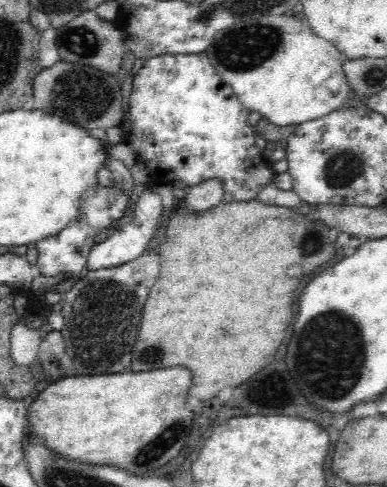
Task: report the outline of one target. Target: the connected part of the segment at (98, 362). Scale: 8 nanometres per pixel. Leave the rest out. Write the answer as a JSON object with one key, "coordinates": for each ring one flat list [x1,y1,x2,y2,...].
{"coordinates":[[173,209,161,212,154,233,161,242,153,245,153,250,146,250,141,257,112,269,85,271,82,278,61,295,60,313,64,326,58,332,63,338,65,353,75,363,73,369,79,375,87,377,121,373,129,367,129,361,133,361,133,341,137,341,141,313,149,297,149,289,158,281,162,265,160,250,173,214]]}

